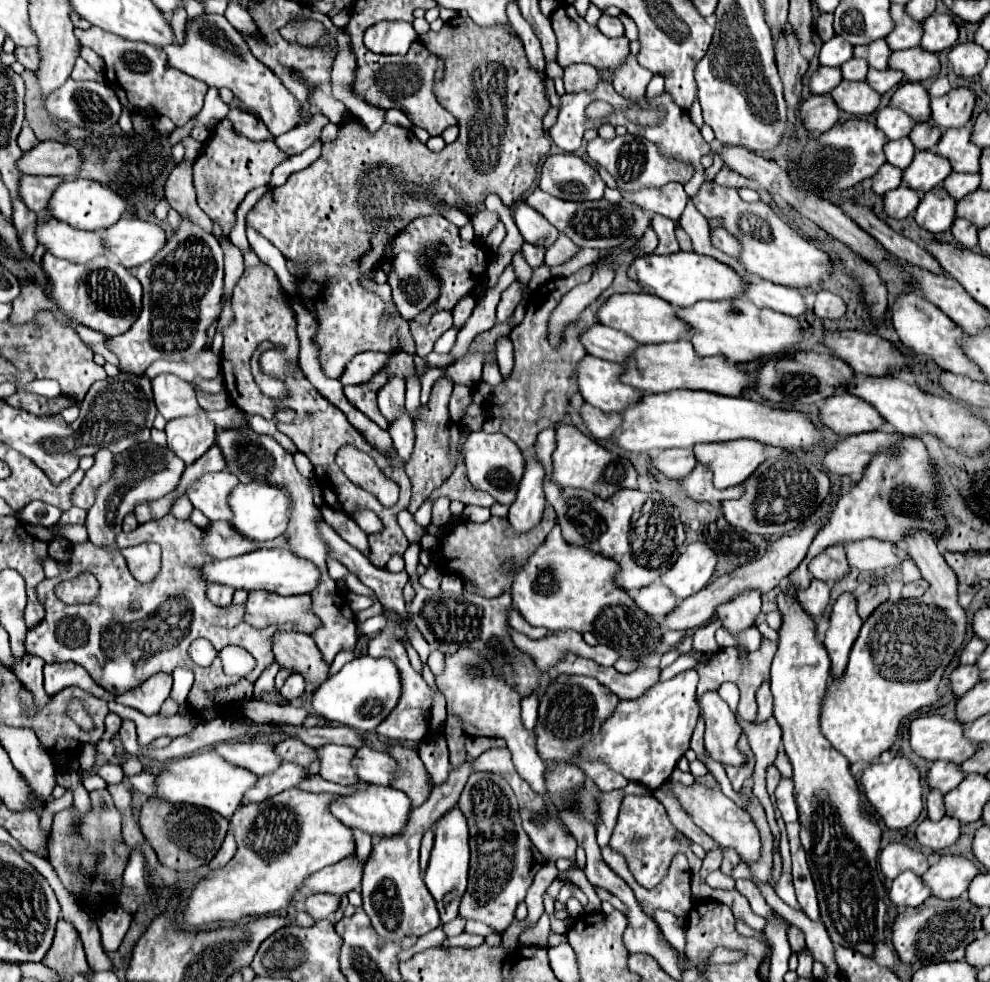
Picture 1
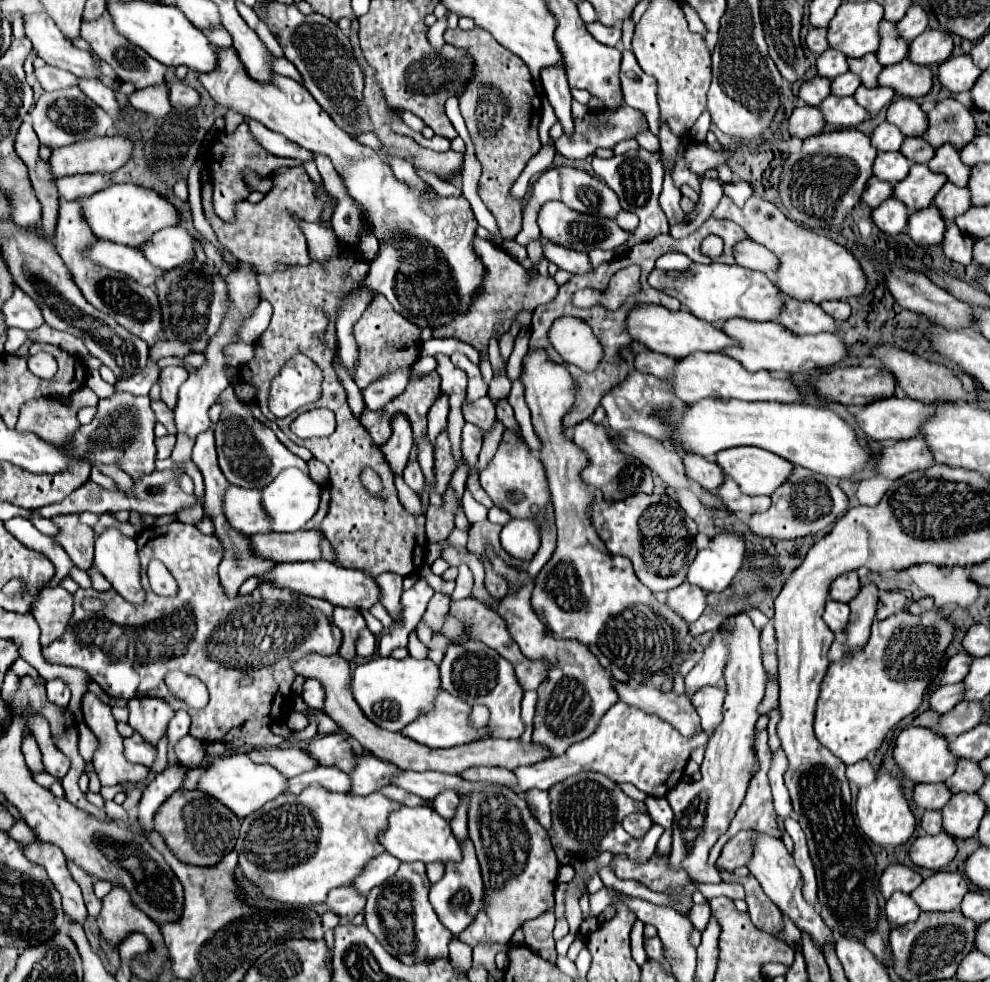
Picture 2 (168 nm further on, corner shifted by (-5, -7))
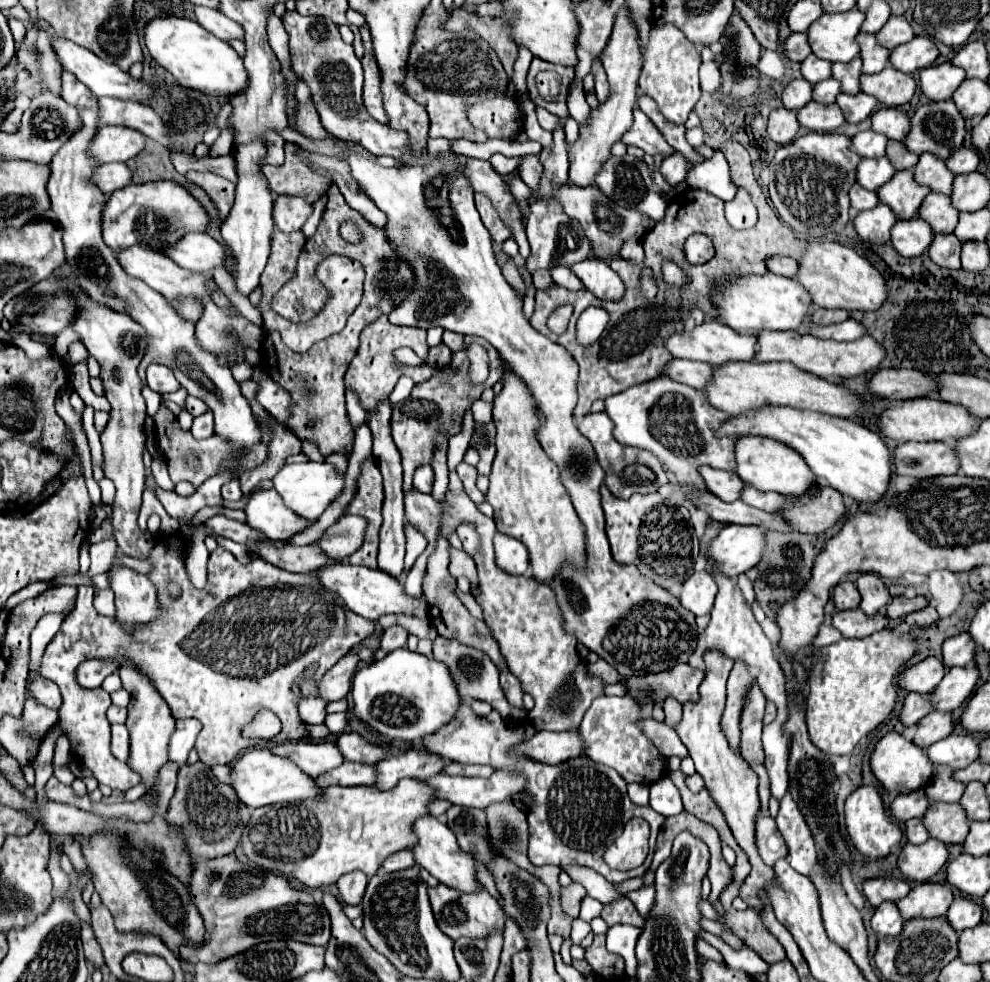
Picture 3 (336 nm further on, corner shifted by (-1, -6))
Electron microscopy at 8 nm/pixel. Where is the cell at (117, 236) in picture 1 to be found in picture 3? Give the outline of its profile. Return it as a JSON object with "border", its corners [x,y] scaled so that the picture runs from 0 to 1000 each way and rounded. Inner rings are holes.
{"border":[[[195,236],[187,238],[177,251],[169,253],[167,259],[177,265],[183,273],[195,275],[195,277],[215,277],[221,271],[227,271],[227,253],[213,242],[211,238]]]}

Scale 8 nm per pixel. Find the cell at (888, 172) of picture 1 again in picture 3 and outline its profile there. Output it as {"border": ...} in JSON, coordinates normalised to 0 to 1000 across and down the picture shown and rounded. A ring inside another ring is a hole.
{"border":[[[862,187],[860,193],[858,193],[858,204],[860,204],[860,212],[872,216],[872,214],[880,214],[888,208],[888,202],[886,202],[886,196],[880,196],[880,193],[874,193],[870,191],[868,187]]]}

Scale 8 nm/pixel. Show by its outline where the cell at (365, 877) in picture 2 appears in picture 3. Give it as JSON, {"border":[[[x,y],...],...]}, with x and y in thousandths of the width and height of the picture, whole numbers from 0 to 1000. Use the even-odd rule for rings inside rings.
{"border":[[[405,866],[405,868],[397,870],[397,872],[393,872],[393,874],[387,878],[387,884],[389,884],[391,888],[399,888],[399,886],[415,884],[417,880],[419,880],[419,876],[417,876],[415,866]]]}

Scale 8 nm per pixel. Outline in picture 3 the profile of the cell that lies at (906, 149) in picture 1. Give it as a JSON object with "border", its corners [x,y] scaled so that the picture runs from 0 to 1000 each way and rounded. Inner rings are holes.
{"border":[[[874,161],[866,167],[866,185],[876,193],[886,193],[904,177],[900,165],[892,161]]]}

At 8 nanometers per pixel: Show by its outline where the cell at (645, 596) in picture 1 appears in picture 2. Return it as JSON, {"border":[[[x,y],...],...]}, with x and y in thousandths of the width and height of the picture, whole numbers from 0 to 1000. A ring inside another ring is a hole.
{"border":[[[690,594],[690,596],[674,602],[672,614],[694,634],[700,634],[702,630],[706,630],[706,626],[714,618],[712,602],[708,602],[706,598],[696,596],[696,594]]]}

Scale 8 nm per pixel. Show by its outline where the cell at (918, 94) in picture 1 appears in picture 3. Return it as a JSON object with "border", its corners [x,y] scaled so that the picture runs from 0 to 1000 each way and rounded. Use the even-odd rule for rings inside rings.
{"border":[[[888,110],[882,118],[880,118],[880,132],[894,136],[898,143],[914,143],[914,138],[918,136],[920,124],[918,118],[914,118],[910,112],[906,110]]]}

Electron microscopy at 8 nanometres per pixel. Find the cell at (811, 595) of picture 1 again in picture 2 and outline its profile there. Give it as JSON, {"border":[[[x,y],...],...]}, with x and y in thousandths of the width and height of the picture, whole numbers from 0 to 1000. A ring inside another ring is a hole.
{"border":[[[835,610],[833,622],[831,622],[831,632],[841,645],[847,645],[854,641],[858,632],[858,616],[856,614],[843,614],[841,610]]]}

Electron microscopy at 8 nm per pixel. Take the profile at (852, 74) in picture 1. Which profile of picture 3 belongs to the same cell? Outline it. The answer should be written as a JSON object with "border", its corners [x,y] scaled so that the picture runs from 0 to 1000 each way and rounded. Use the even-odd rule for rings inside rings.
{"border":[[[837,79],[837,81],[831,81],[827,86],[821,88],[821,102],[827,104],[827,106],[841,106],[845,96],[847,96],[847,84],[843,79]]]}

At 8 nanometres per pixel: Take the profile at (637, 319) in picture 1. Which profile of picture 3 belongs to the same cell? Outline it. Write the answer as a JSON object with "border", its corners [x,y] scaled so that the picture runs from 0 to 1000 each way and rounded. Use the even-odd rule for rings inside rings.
{"border":[[[712,326],[708,332],[704,332],[698,338],[690,336],[686,342],[678,342],[672,348],[672,352],[682,365],[694,365],[694,367],[714,369],[720,373],[730,373],[734,369],[759,369],[765,358],[765,342],[746,340],[726,326]]]}

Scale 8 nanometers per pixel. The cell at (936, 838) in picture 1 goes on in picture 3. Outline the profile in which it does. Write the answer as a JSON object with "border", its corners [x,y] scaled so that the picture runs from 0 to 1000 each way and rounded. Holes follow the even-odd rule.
{"border":[[[938,853],[934,859],[928,859],[928,862],[914,859],[908,870],[906,882],[916,896],[936,898],[951,886],[955,878],[957,878],[955,859]]]}

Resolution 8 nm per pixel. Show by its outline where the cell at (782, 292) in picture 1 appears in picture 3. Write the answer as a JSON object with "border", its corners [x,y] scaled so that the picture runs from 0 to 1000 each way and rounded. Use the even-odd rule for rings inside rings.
{"border":[[[858,324],[858,326],[849,328],[849,330],[825,332],[825,334],[821,334],[819,326],[815,326],[811,336],[821,340],[821,342],[827,342],[827,344],[839,344],[839,346],[847,346],[847,348],[849,346],[866,346],[866,344],[876,340],[876,334],[868,326],[864,326],[864,324]]]}

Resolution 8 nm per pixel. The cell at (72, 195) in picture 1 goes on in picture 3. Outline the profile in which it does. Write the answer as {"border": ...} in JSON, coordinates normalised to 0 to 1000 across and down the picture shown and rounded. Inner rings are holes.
{"border":[[[161,183],[151,187],[132,187],[110,200],[104,212],[104,244],[116,257],[146,251],[151,255],[165,257],[177,251],[185,238],[207,236],[211,232],[211,218],[203,206],[183,187],[173,183]]]}

